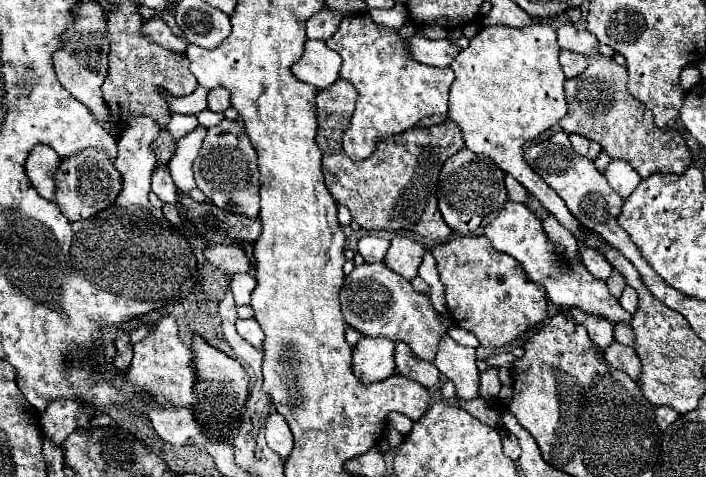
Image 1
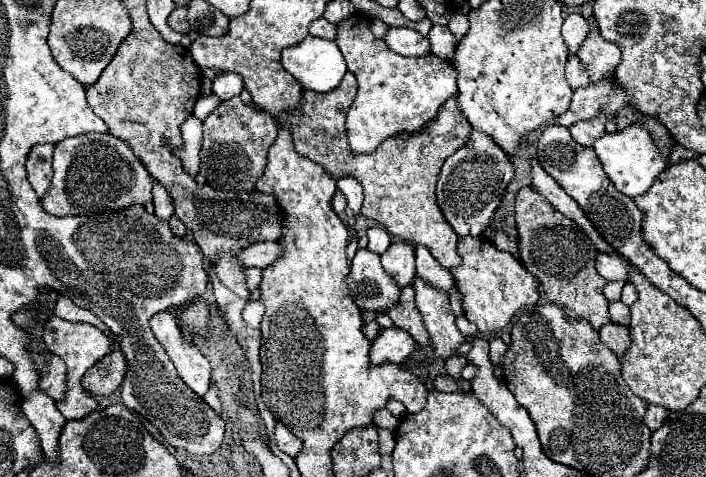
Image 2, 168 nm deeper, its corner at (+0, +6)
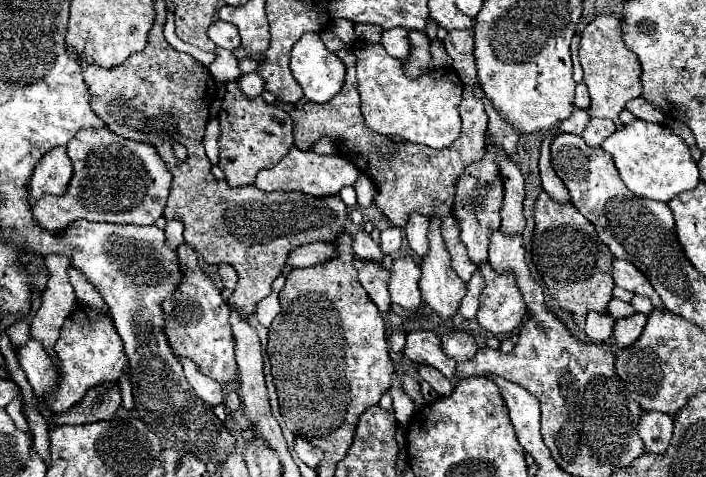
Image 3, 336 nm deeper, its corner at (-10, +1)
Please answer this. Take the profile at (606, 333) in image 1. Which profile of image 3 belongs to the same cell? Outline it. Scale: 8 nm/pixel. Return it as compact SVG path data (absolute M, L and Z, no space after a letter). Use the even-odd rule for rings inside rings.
M542 191L534 201L534 235L532 235L532 259L542 275L550 295L562 309L574 315L580 329L586 327L586 315L590 311L606 313L612 299L614 281L610 275L612 255L610 249L598 239L594 225L582 217L572 205L560 205Z

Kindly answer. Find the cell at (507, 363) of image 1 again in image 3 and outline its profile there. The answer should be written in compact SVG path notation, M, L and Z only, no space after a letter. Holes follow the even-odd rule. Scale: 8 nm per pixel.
M412 331L406 335L406 345L402 349L402 355L414 363L424 363L436 367L442 375L446 375L452 381L458 381L456 377L456 361L446 357L440 345L440 339L430 331Z

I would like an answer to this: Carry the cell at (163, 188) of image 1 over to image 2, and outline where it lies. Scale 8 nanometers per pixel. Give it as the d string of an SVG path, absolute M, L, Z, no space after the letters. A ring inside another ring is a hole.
M154 182L154 190L152 190L152 194L154 194L154 214L156 214L156 218L168 222L170 216L174 214L172 198L166 194L164 186L160 186L158 182Z

